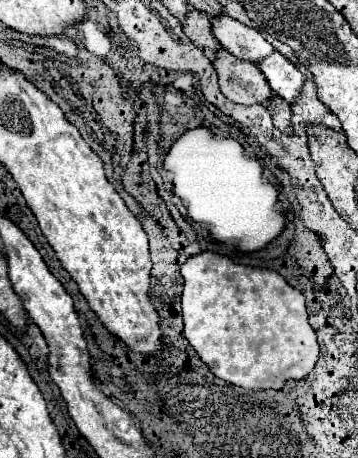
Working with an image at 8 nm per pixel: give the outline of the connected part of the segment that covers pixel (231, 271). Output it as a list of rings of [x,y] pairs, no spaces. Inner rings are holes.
[[[212,251],[190,257],[180,273],[184,277],[184,335],[216,377],[242,389],[284,389],[286,381],[300,381],[314,369],[320,349],[308,323],[304,295],[290,287],[282,275],[268,269],[254,271]]]

